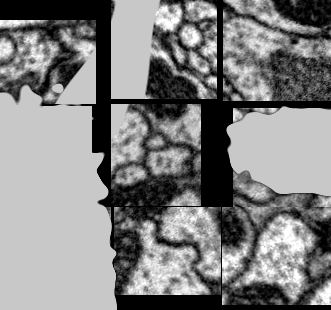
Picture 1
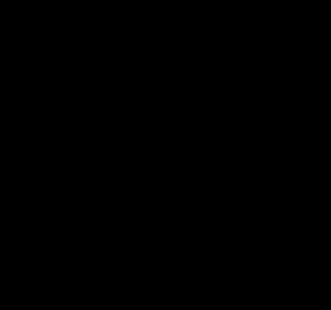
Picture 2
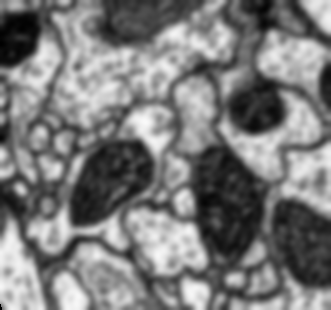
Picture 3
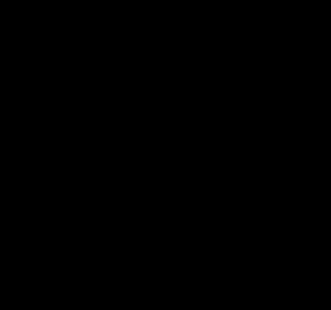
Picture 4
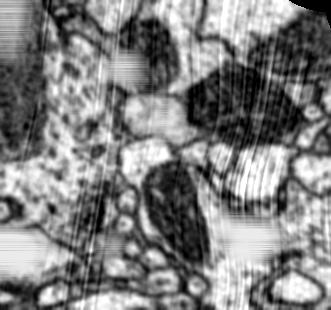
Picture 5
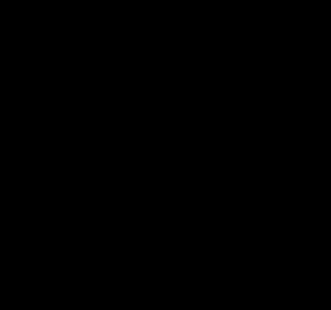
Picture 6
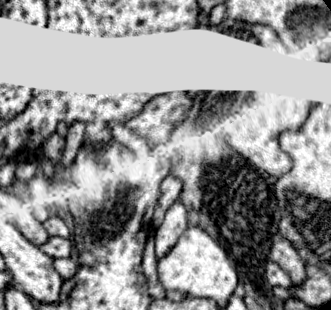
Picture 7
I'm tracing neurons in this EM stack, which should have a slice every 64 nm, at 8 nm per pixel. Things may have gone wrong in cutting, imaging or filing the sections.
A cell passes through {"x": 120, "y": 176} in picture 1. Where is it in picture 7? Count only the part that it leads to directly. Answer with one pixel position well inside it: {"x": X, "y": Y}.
{"x": 175, "y": 224}

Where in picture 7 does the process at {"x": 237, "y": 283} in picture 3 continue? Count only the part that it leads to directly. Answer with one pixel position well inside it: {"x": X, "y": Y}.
{"x": 275, "y": 276}

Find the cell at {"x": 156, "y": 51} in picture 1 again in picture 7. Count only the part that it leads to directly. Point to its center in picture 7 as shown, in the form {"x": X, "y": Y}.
{"x": 107, "y": 295}

